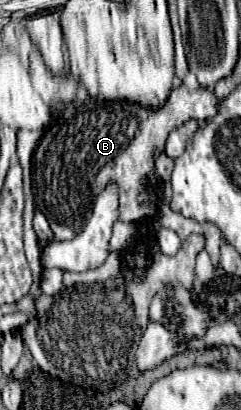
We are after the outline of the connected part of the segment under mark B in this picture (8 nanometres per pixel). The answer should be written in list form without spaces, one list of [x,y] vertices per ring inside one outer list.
[[[179,85],[179,87],[171,89],[171,95],[167,97],[165,105],[157,107],[157,109],[155,107],[141,107],[139,103],[131,103],[131,101],[89,99],[83,105],[67,105],[61,111],[55,111],[55,115],[53,115],[47,131],[43,133],[43,137],[41,137],[41,141],[35,149],[35,155],[33,155],[35,205],[47,217],[49,227],[53,231],[53,239],[41,239],[39,245],[47,247],[51,241],[73,239],[87,225],[87,219],[91,217],[95,197],[103,191],[103,187],[109,181],[115,181],[119,185],[121,221],[145,221],[145,219],[159,221],[163,227],[173,229],[180,239],[186,239],[191,233],[203,233],[205,235],[205,249],[209,251],[209,257],[215,263],[215,267],[219,267],[219,263],[221,263],[219,247],[221,247],[221,241],[223,241],[221,231],[213,223],[199,225],[193,219],[185,219],[183,215],[167,209],[165,203],[153,203],[155,195],[151,195],[145,187],[145,179],[147,179],[147,175],[153,173],[155,159],[163,153],[169,133],[179,129],[181,125],[185,125],[191,119],[197,119],[197,121],[213,119],[217,115],[217,111],[219,111],[219,99],[213,91],[203,89],[203,87],[199,87],[195,91],[189,91],[185,85]]]

